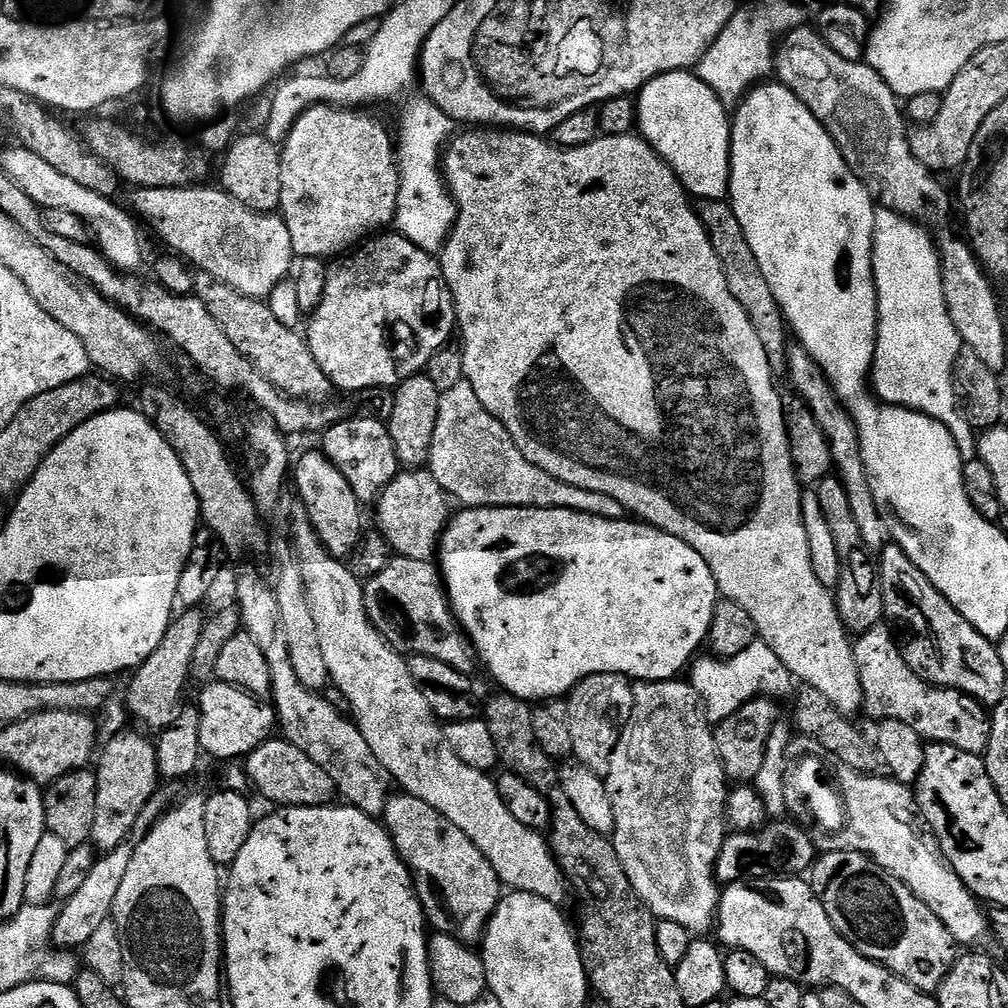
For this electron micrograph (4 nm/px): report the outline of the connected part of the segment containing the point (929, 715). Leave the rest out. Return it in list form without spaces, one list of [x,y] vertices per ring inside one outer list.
[[[881,622],[855,637],[852,653],[862,682],[863,715],[868,715],[867,719],[872,722],[906,722],[906,726],[918,730],[925,742],[958,746],[958,750],[966,750],[975,756],[987,752],[992,729],[989,709],[958,690],[937,688],[914,674],[904,661],[901,645],[898,640],[896,644],[891,631],[893,629],[887,623]]]

